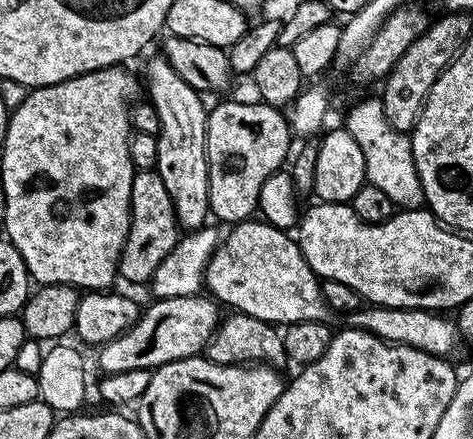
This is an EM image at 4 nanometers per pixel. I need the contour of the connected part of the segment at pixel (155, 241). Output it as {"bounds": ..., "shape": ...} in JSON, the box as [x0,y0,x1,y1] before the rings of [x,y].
{"bounds":[118,170,180,285],"shape":[[[157,170],[153,172],[135,171],[130,199],[130,229],[122,257],[118,263],[118,275],[130,284],[149,285],[156,274],[160,262],[177,246],[180,239],[178,215],[172,198]]]}

